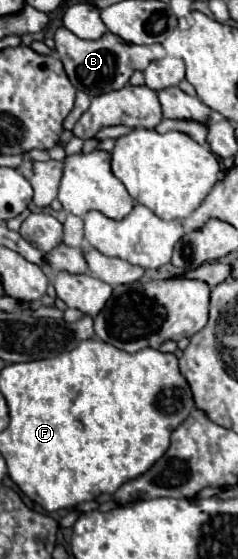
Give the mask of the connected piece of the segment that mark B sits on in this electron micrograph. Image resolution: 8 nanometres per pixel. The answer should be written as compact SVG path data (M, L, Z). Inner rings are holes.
M59 27L57 33L53 35L53 41L55 41L55 51L65 65L65 73L67 73L69 81L79 91L85 91L89 97L125 87L129 83L129 77L133 75L133 71L143 71L153 59L161 59L167 55L163 45L159 45L159 43L133 45L133 43L125 43L121 37L117 37L109 31L95 41L85 41L85 39L79 39L77 35L73 35L67 27Z

